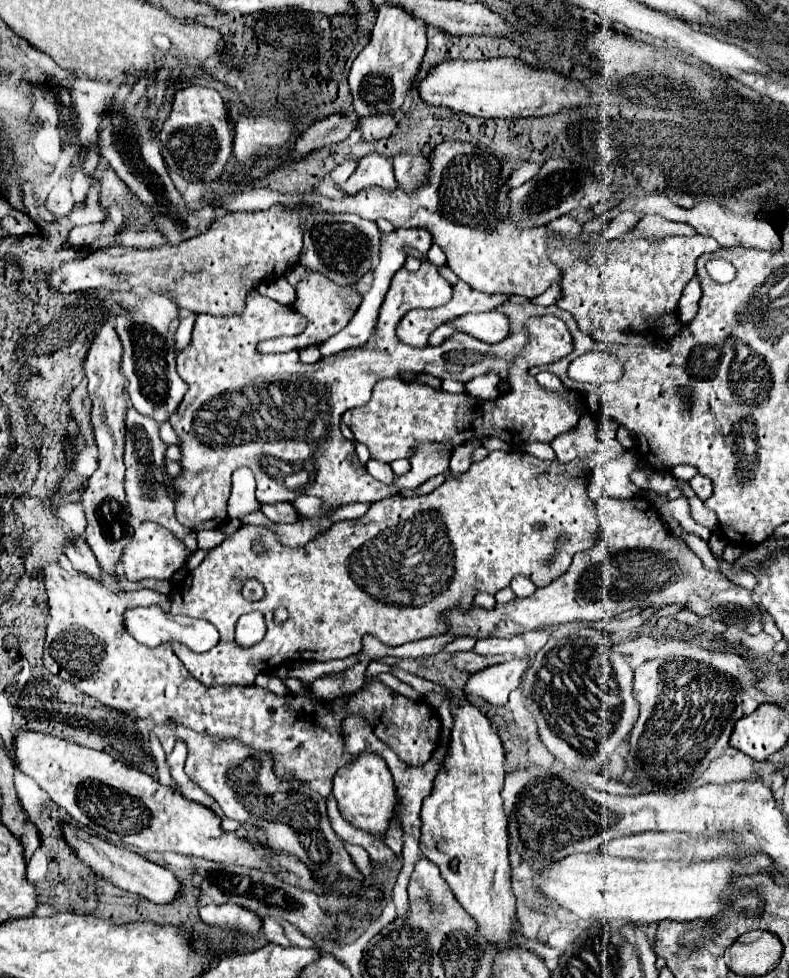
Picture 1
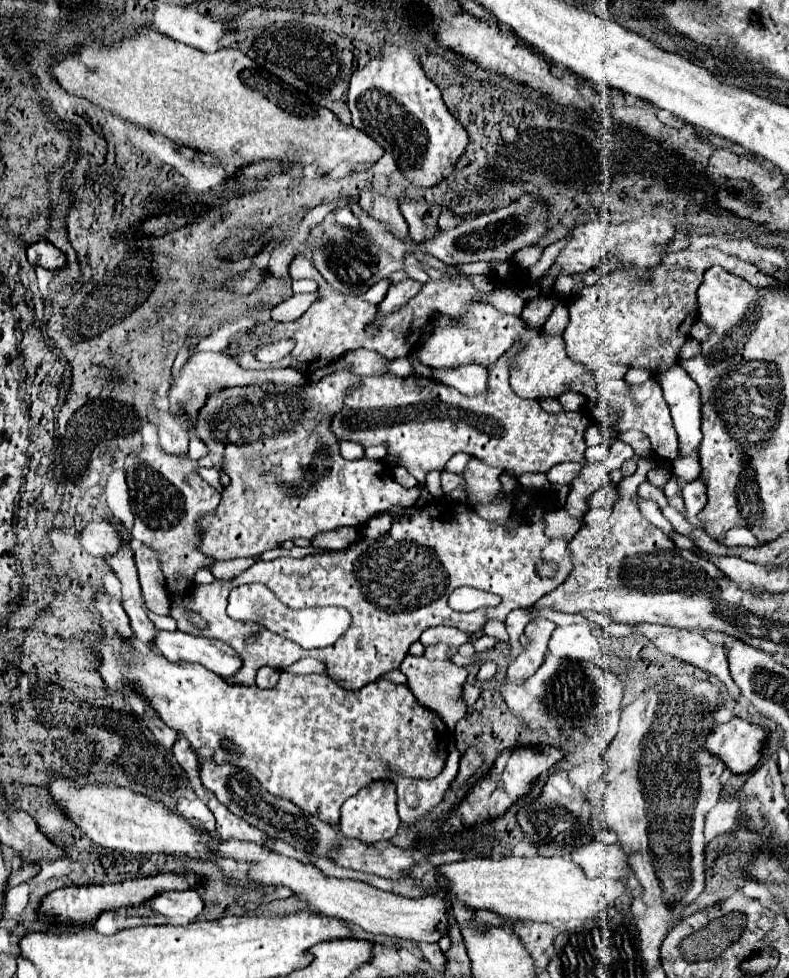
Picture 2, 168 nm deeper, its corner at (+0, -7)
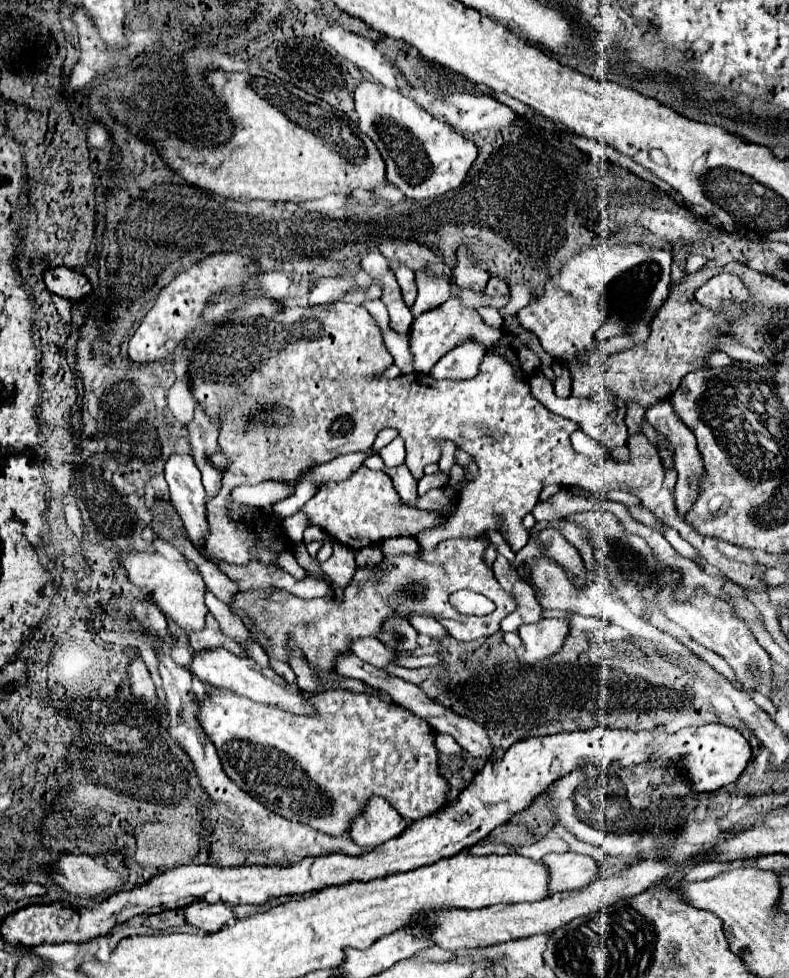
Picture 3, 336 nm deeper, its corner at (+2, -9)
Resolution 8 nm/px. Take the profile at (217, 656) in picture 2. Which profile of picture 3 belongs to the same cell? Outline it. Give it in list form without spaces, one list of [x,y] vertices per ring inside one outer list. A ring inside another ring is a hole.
[[[211,649],[211,651],[195,653],[191,659],[191,673],[209,681],[211,685],[219,689],[229,689],[241,697],[247,697],[247,699],[253,699],[265,705],[273,705],[277,709],[285,709],[287,713],[293,713],[293,715],[315,715],[317,713],[317,709],[313,709],[313,705],[305,701],[297,685],[283,681],[283,677],[279,677],[269,667],[263,669],[249,657],[237,657],[225,649]]]

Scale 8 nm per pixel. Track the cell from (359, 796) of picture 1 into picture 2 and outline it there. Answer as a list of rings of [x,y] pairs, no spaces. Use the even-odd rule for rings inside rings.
[[[377,779],[377,783],[369,783],[369,787],[363,787],[357,795],[349,797],[343,807],[341,807],[341,823],[339,831],[345,837],[359,839],[363,843],[379,843],[379,841],[389,841],[395,837],[399,829],[399,815],[395,807],[395,785],[389,779]]]

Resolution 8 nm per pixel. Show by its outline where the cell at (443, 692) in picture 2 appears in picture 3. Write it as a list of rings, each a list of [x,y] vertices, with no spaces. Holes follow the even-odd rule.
[[[361,637],[361,639],[353,641],[351,651],[355,655],[359,655],[363,661],[367,661],[379,669],[385,669],[387,665],[391,665],[393,657],[395,657],[395,653],[391,649],[387,649],[385,645],[381,645],[375,637]]]

